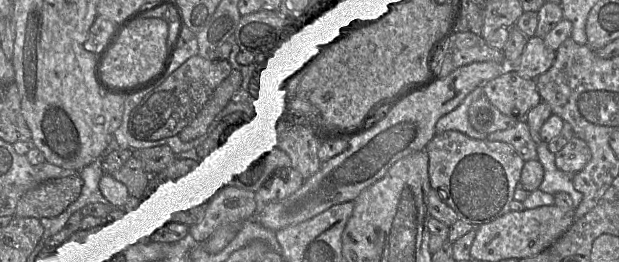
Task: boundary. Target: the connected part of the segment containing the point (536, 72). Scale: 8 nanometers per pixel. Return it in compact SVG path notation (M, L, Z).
M532 36L527 39L526 45L517 63L515 65L507 66L509 68L514 68L522 77L535 79L552 66L554 59L555 51L545 45L543 38Z

